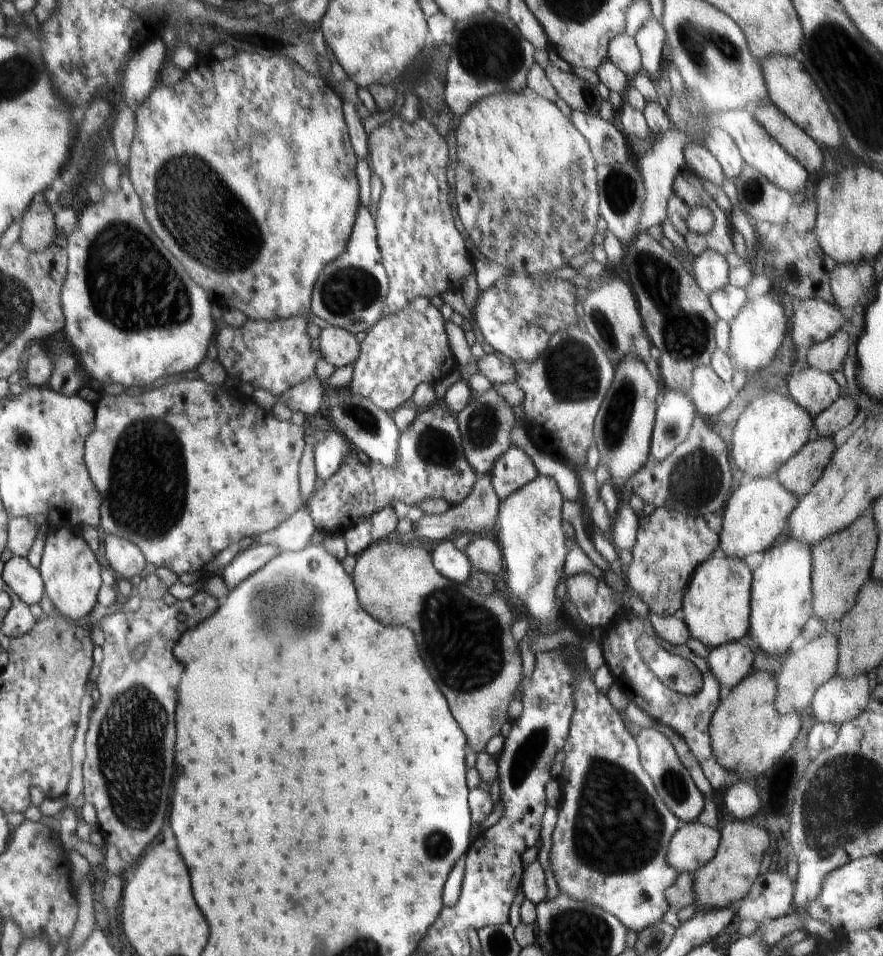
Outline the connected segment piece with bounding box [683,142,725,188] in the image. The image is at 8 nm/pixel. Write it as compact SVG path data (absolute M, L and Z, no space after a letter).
M689 142L684 145L683 157L685 164L700 178L706 178L716 186L722 188L725 174L720 163L698 143Z

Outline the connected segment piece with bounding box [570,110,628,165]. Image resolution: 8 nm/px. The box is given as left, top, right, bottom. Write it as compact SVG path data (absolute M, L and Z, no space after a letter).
M579 110L571 112L570 120L588 142L598 165L622 164L628 160L628 138L612 122Z

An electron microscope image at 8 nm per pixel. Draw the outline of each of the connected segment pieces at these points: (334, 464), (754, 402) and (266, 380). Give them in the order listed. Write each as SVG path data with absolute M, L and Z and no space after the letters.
M329 433L325 436L325 439L313 448L315 469L319 482L334 476L341 468L345 458L349 457L353 451L354 449L350 447L342 434Z
M768 392L761 398L751 399L737 420L732 432L732 458L747 478L774 476L776 470L806 446L812 426L813 416L792 398Z
M288 317L270 320L246 319L245 323L238 328L220 324L217 328L217 360L224 367L227 377L238 378L241 383L248 382L257 388L264 388L273 395L280 395L293 388L295 384L301 383L306 379L316 379L316 363L319 361L320 354L315 348L307 333L308 318Z

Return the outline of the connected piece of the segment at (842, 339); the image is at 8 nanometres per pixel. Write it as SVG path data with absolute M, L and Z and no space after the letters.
M838 331L838 334L834 334L826 342L816 344L814 348L810 348L810 352L807 351L806 354L808 358L805 356L804 359L813 369L818 369L832 375L832 372L843 370L848 346L850 346L848 334Z

